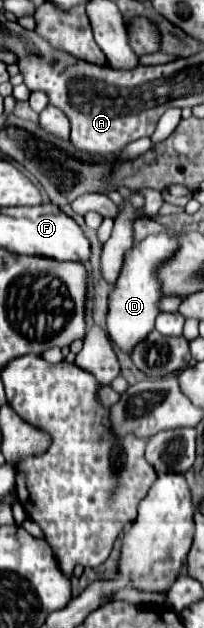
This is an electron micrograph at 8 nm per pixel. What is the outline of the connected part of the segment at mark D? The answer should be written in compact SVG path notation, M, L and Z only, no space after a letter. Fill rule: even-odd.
M157 234L157 236L147 236L143 242L135 244L125 256L121 276L113 286L109 298L109 314L107 314L107 332L111 340L125 352L133 350L133 346L141 342L141 338L145 338L149 330L153 330L155 316L159 314L157 302L161 300L161 288L159 282L155 280L155 270L161 262L165 262L165 258L173 256L175 246L177 240L173 236Z

